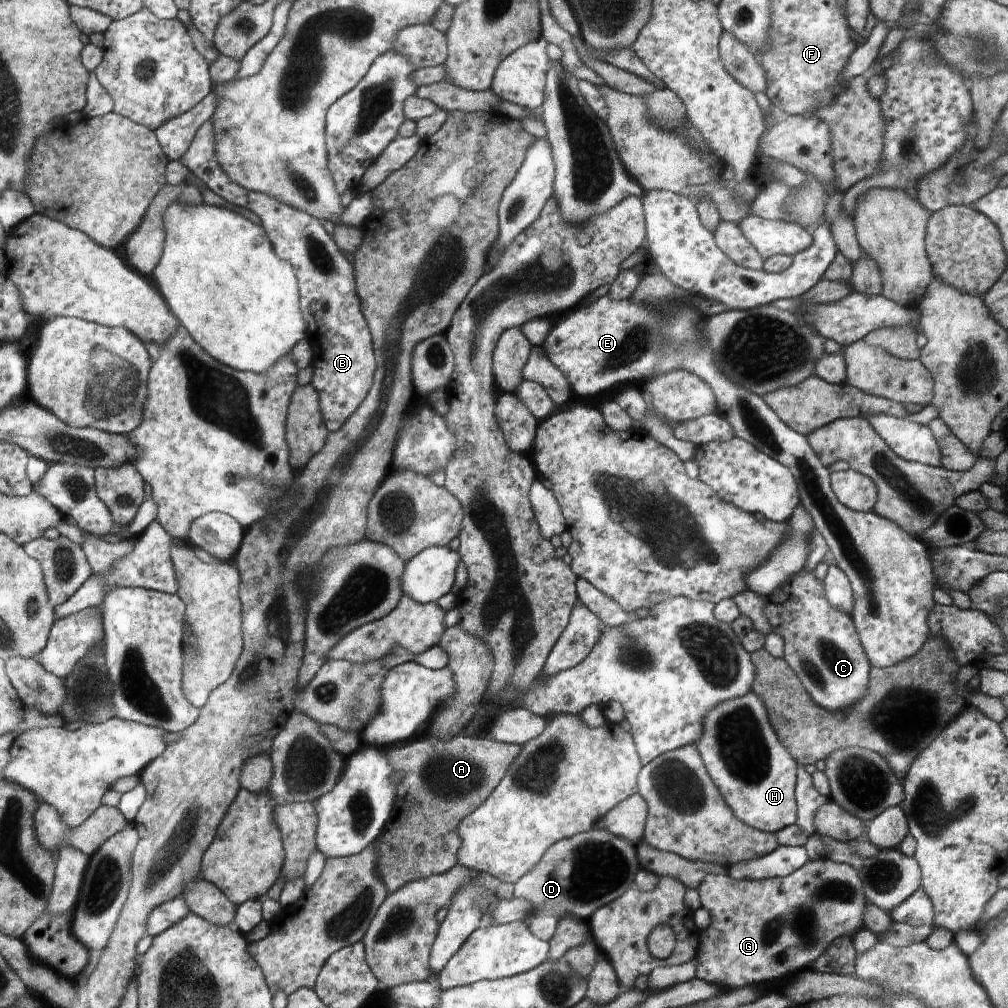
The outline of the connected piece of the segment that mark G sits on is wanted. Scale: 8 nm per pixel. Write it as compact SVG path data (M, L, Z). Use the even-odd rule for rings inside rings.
M828 858L809 859L798 870L792 872L785 877L772 877L769 879L740 879L732 872L726 875L707 874L706 878L698 885L697 888L701 907L706 909L711 916L709 927L702 931L701 941L698 948L698 966L696 969L696 977L705 981L718 983L723 988L740 989L746 985L754 986L762 985L765 982L771 982L778 979L790 979L803 970L809 970L815 960L843 934L852 935L853 932L862 927L863 924L863 906L865 905L865 894L863 893L862 879L858 876L857 870L846 863L839 863Z

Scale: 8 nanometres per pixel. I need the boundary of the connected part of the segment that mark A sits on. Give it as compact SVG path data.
M462 734L450 737L447 741L413 737L406 743L383 748L385 754L389 756L389 762L397 768L397 774L401 776L400 788L398 788L401 800L394 806L384 832L375 841L378 845L376 866L389 895L410 881L448 873L458 864L457 854L462 842L458 834L460 822L476 810L497 788L523 748L523 745L500 742L492 737L481 735L472 737Z

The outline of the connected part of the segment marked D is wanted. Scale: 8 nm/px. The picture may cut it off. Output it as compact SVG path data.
M592 828L589 831L575 834L549 846L546 854L524 877L513 884L513 896L522 897L531 904L531 912L522 920L528 926L532 917L564 917L574 916L587 921L601 906L616 901L621 894L636 888L636 874L641 868L637 857L636 846L625 838L612 834L609 830Z

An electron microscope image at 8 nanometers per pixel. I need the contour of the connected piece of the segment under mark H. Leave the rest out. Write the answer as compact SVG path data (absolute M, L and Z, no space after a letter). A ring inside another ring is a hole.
M752 691L737 699L723 702L713 708L706 716L702 736L694 745L704 759L710 778L725 797L725 801L742 822L761 831L776 833L785 826L794 824L797 819L795 801L795 782L797 763L794 762L788 748L772 730L765 704L757 693Z

